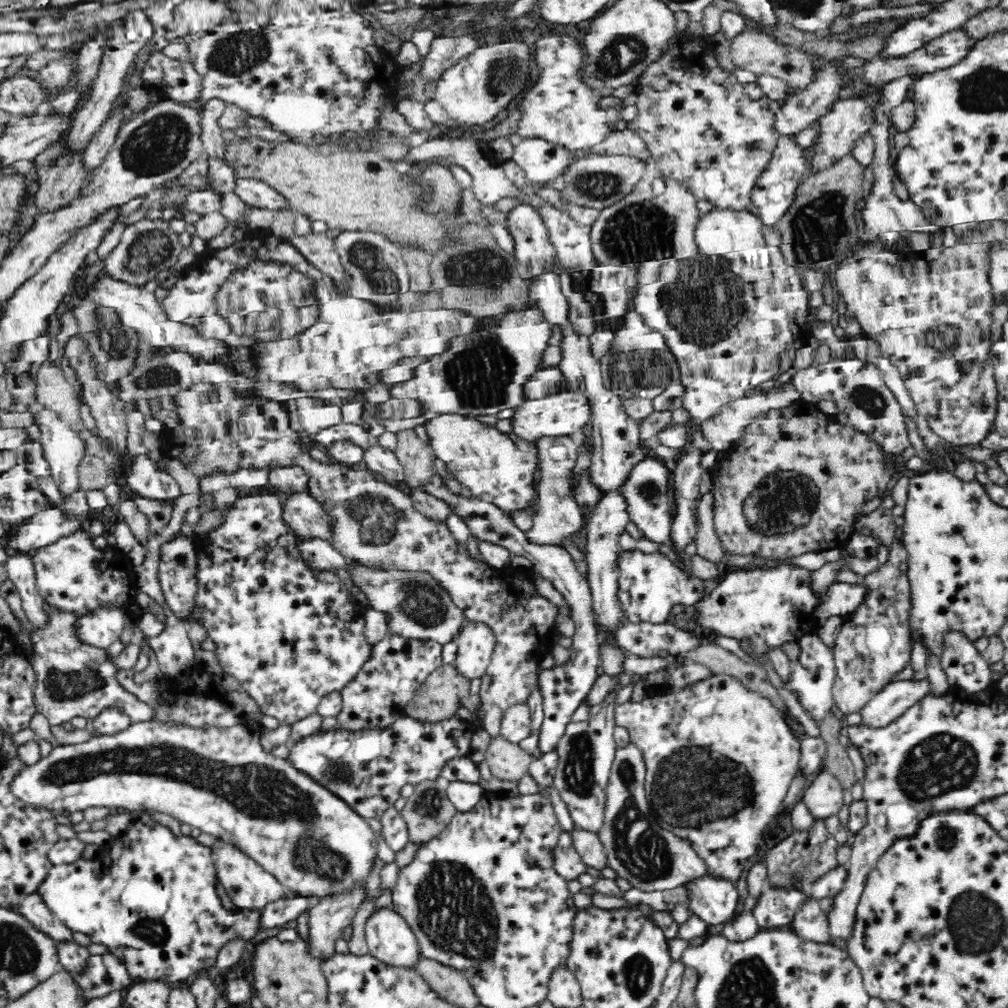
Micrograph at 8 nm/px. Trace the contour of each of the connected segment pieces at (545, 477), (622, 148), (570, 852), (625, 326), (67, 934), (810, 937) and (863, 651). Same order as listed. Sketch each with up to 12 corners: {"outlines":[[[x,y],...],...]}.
{"outlines":[[[569,435],[534,443],[540,468],[530,540],[578,547],[584,524],[571,484],[578,446]],[[630,128],[613,131],[585,151],[598,156],[628,155],[644,162],[651,156]],[[570,832],[559,839],[556,871],[566,881],[588,874]],[[633,309],[599,360],[616,397],[680,379],[659,332]],[[40,895],[26,896],[17,912],[58,943],[72,930],[50,912]],[[818,899],[800,904],[789,928],[809,942],[832,940]],[[907,550],[862,578],[833,643],[833,698],[860,713],[911,664]]]}

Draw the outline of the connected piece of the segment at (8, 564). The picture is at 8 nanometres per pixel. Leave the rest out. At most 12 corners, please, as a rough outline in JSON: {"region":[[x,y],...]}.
{"region":[[12,553],[4,564],[33,627],[46,624],[31,553]]}

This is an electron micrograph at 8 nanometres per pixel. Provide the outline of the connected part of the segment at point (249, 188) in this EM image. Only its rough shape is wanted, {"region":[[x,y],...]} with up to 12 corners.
{"region":[[236,177],[236,196],[251,207],[275,211],[287,200],[266,182]]}

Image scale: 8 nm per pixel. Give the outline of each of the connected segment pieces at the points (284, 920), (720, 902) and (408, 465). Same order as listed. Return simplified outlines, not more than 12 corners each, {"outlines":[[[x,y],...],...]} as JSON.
{"outlines":[[[290,896],[270,902],[257,930],[292,925],[308,909],[309,898]],[[709,874],[686,882],[687,915],[705,926],[737,915],[736,884]],[[414,429],[399,430],[395,453],[408,490],[435,473],[434,449]]]}

